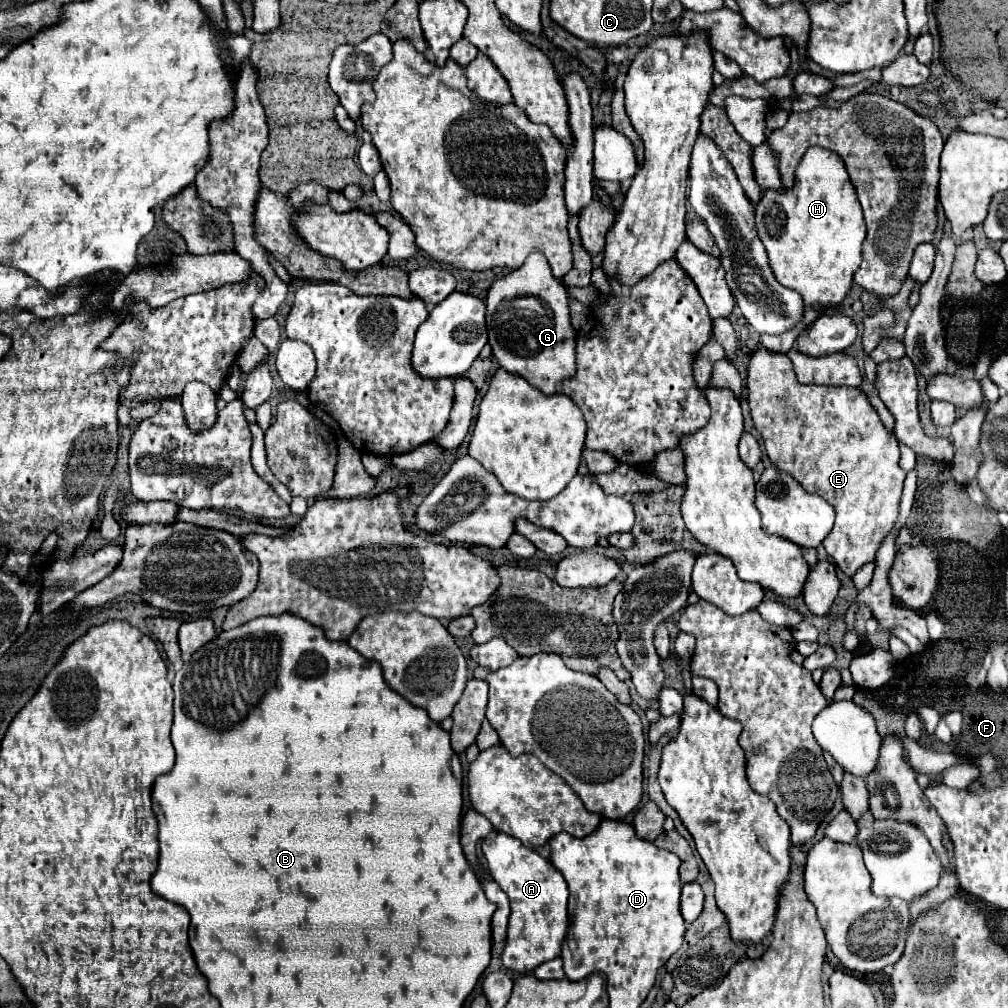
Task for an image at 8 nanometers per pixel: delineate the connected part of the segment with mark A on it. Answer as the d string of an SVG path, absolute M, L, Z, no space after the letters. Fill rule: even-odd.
M493 831L483 839L483 855L487 867L499 887L507 893L511 901L511 917L507 927L507 941L503 949L503 965L517 973L531 973L545 961L561 955L563 937L567 935L567 903L569 889L563 875L551 865L549 859L541 857L537 851L523 847L519 839Z

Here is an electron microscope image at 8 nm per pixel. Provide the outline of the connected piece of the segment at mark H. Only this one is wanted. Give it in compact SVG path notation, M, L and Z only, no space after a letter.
M821 147L807 149L795 169L793 187L763 189L761 201L755 207L755 225L759 229L759 239L767 249L775 279L785 287L795 289L803 297L805 305L837 307L845 299L853 283L853 273L861 265L861 243L867 229L859 197L855 193L855 187L851 185L851 179L847 177L843 159L837 153Z

